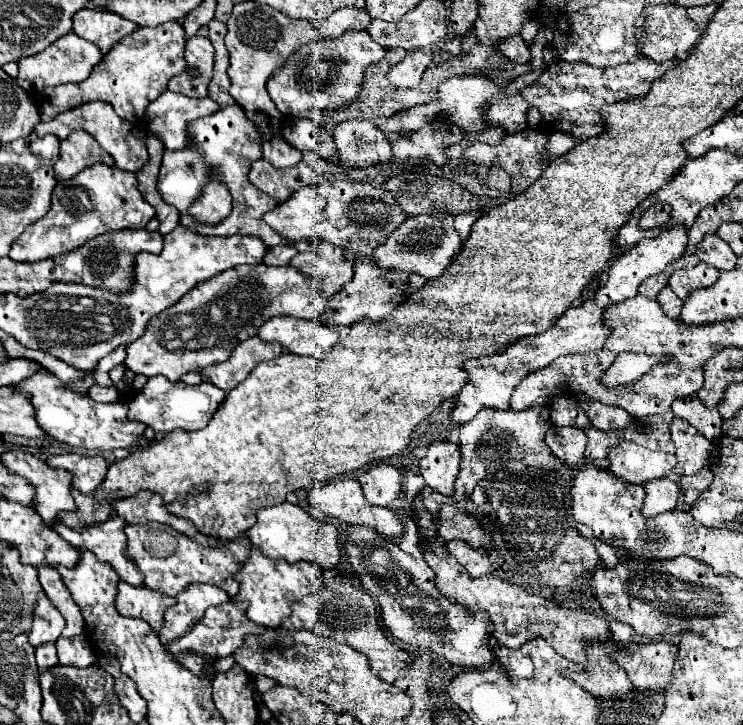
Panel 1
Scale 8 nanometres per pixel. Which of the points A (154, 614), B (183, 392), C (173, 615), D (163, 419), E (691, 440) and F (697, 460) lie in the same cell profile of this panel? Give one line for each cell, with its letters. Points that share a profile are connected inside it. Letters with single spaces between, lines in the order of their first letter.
A
B D
C
E F

